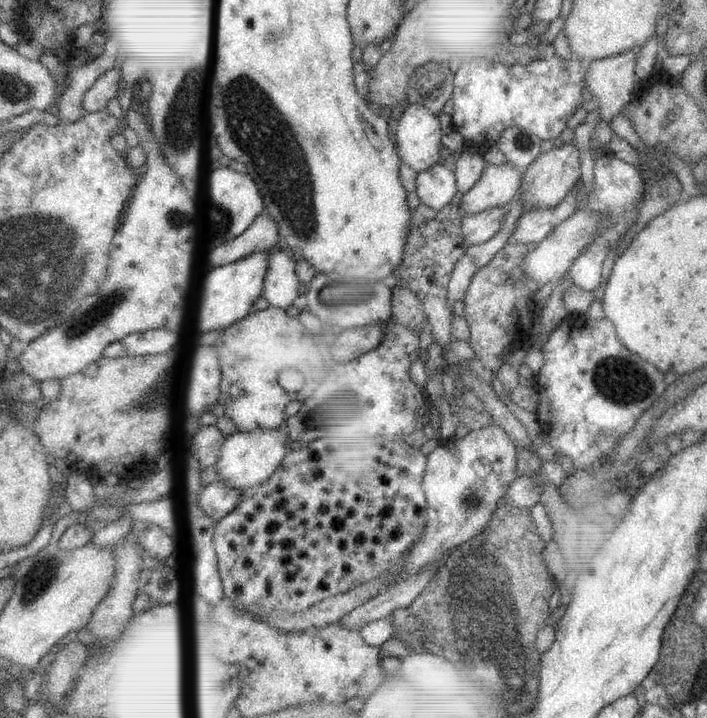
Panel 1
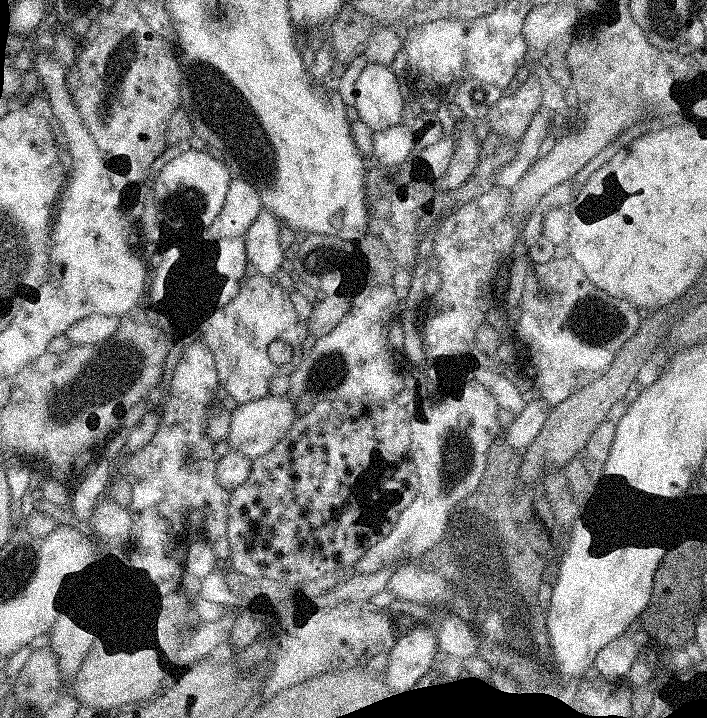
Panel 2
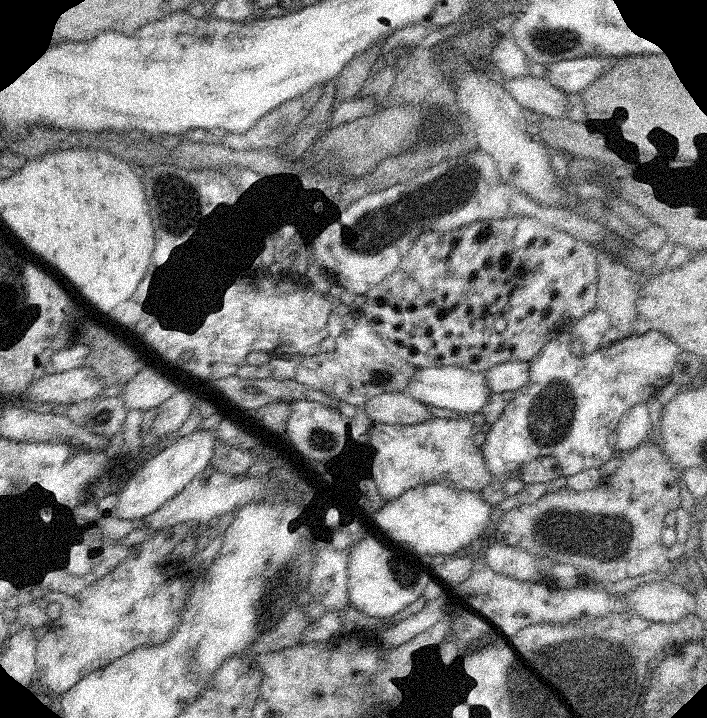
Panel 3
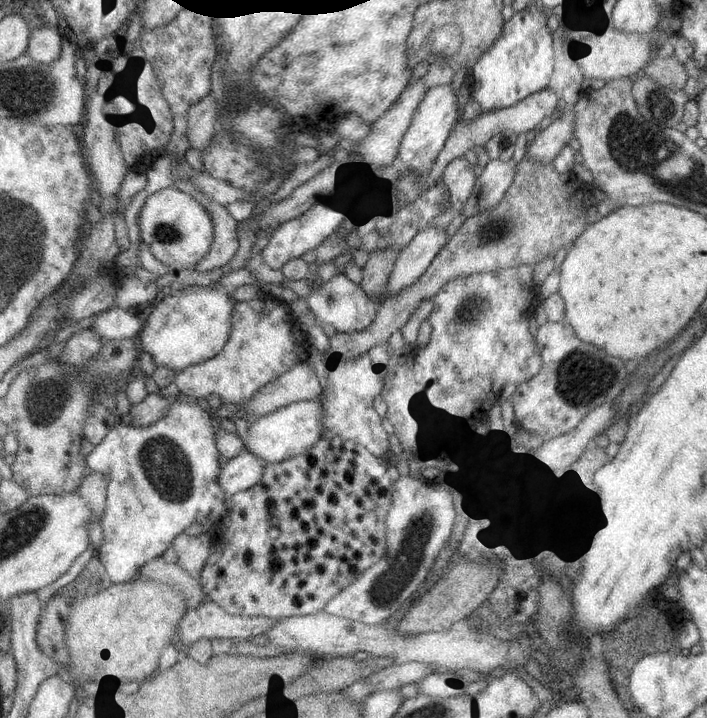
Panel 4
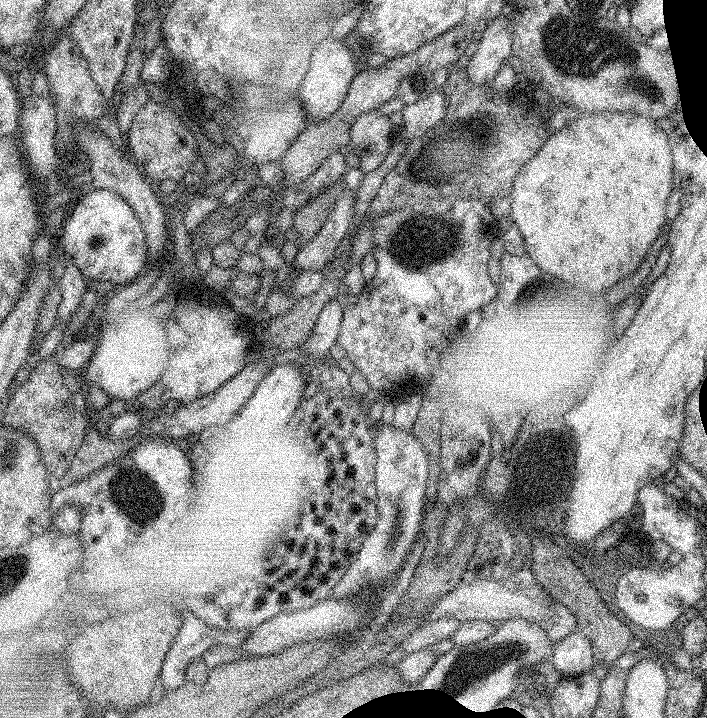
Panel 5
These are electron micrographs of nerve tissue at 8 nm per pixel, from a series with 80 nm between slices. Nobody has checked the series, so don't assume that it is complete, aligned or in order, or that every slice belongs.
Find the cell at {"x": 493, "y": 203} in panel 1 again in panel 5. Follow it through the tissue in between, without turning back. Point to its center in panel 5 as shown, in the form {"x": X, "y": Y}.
{"x": 314, "y": 256}

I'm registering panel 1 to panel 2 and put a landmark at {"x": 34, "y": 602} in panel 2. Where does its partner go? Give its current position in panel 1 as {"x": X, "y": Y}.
{"x": 63, "y": 605}

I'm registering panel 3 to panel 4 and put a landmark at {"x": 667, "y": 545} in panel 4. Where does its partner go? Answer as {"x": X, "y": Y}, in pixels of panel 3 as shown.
{"x": 243, "y": 34}

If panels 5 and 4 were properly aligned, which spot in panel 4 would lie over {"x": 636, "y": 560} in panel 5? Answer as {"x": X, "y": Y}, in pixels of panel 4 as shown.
{"x": 663, "y": 641}

